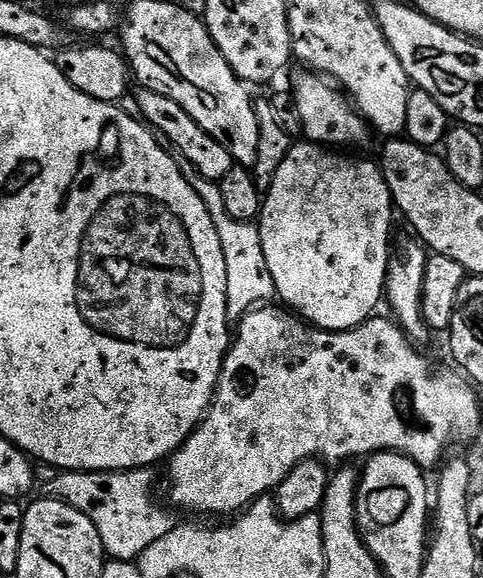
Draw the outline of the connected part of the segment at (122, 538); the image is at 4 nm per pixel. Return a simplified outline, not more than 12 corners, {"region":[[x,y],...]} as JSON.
{"region":[[156,469],[62,471],[41,490],[95,525],[112,561],[174,529]]}

